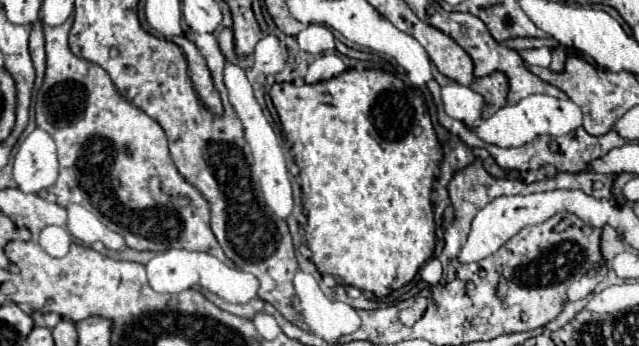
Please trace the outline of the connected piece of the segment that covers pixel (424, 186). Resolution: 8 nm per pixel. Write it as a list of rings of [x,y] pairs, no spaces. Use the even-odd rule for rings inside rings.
[[[347,69],[339,77],[333,77],[329,81],[319,81],[313,85],[293,85],[293,83],[275,83],[269,91],[271,101],[279,113],[283,133],[287,141],[291,143],[291,153],[293,159],[299,167],[299,177],[301,177],[301,187],[303,187],[303,207],[307,213],[307,225],[305,225],[305,237],[307,237],[307,247],[313,253],[313,263],[323,275],[333,275],[337,283],[353,285],[361,291],[369,291],[375,297],[385,297],[393,289],[399,289],[407,285],[419,267],[431,259],[433,247],[435,247],[435,221],[433,221],[433,205],[431,205],[431,187],[433,187],[433,177],[435,169],[439,167],[443,159],[443,149],[437,139],[437,133],[431,125],[431,119],[427,119],[427,107],[423,101],[423,93],[415,87],[407,87],[399,77],[393,73],[387,73],[383,69]]]

